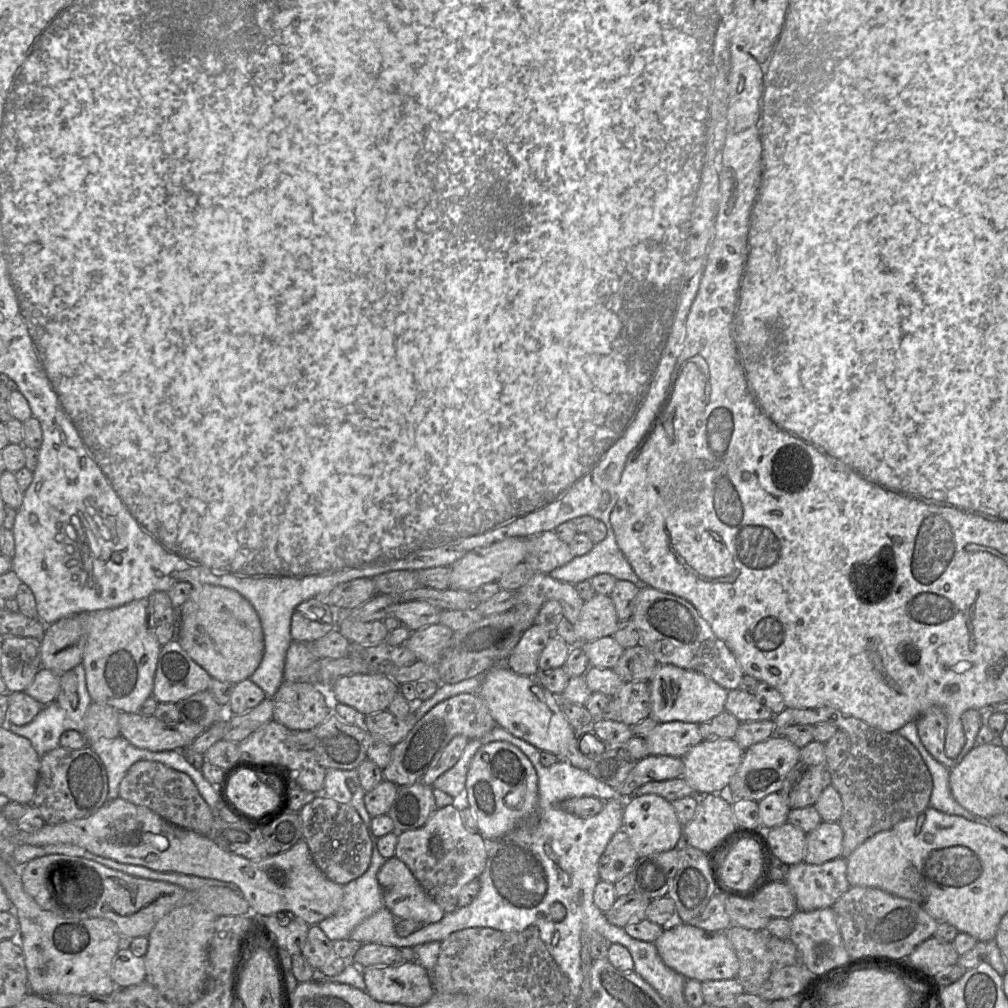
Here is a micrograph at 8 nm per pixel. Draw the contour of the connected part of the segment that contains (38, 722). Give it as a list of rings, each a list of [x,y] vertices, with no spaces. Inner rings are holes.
[[[80,663],[73,672],[77,676],[78,705],[73,711],[61,708],[56,702],[43,707],[38,715],[28,724],[16,726],[6,724],[12,733],[27,738],[39,757],[60,746],[59,739],[66,730],[75,730],[83,735],[85,714],[92,703],[85,680],[85,670]]]

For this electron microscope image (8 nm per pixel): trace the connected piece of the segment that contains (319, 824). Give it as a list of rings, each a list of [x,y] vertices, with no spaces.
[[[317,794],[298,813],[302,838],[314,862],[329,880],[344,886],[367,871],[371,862],[372,842],[363,820],[351,805]]]

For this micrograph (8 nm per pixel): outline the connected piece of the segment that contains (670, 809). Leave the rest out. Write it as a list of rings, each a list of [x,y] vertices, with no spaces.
[[[659,795],[631,796],[625,801],[621,830],[628,835],[639,858],[679,846],[682,843],[682,829],[672,803]]]

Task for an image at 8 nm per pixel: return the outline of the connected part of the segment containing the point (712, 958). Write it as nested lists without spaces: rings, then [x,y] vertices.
[[[674,921],[654,942],[666,966],[687,980],[699,982],[735,979],[739,969],[737,956],[723,932],[707,932],[692,925]]]

